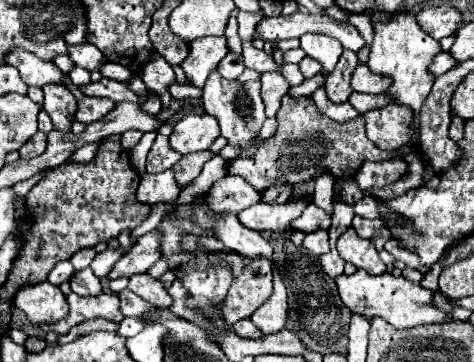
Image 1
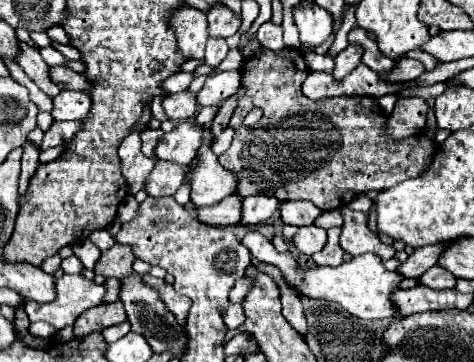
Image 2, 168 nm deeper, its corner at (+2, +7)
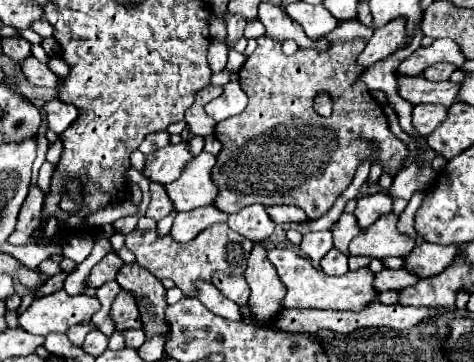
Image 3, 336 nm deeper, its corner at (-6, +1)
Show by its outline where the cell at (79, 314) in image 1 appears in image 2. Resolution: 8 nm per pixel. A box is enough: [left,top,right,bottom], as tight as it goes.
[26,275,106,329]

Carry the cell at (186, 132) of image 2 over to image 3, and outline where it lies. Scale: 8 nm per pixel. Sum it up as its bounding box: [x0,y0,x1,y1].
[142,143,192,185]

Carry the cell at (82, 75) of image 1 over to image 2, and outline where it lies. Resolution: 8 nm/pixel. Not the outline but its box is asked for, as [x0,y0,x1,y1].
[40,47,66,67]

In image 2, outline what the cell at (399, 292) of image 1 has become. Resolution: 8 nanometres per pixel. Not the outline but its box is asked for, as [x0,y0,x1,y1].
[242,231,404,319]

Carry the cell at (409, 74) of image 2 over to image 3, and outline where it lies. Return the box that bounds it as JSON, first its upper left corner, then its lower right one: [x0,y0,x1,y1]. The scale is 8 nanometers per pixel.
[424,63,456,81]

